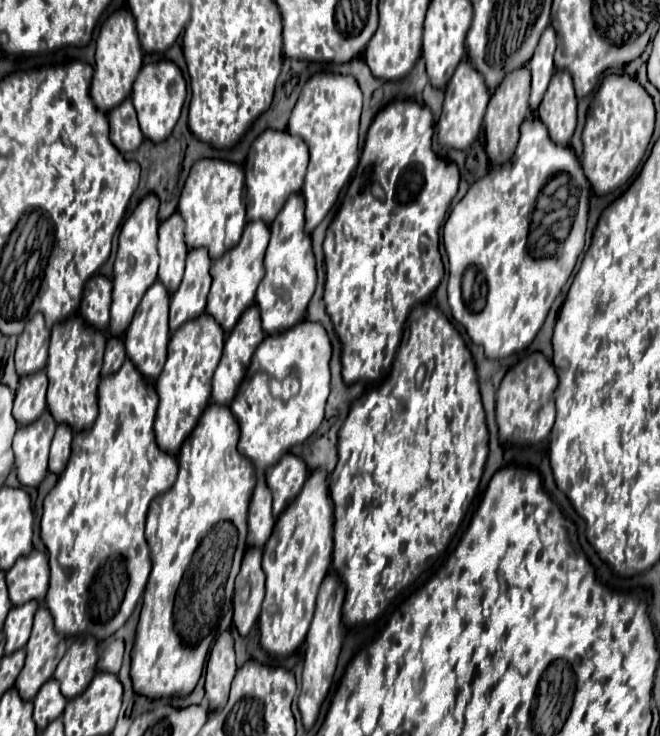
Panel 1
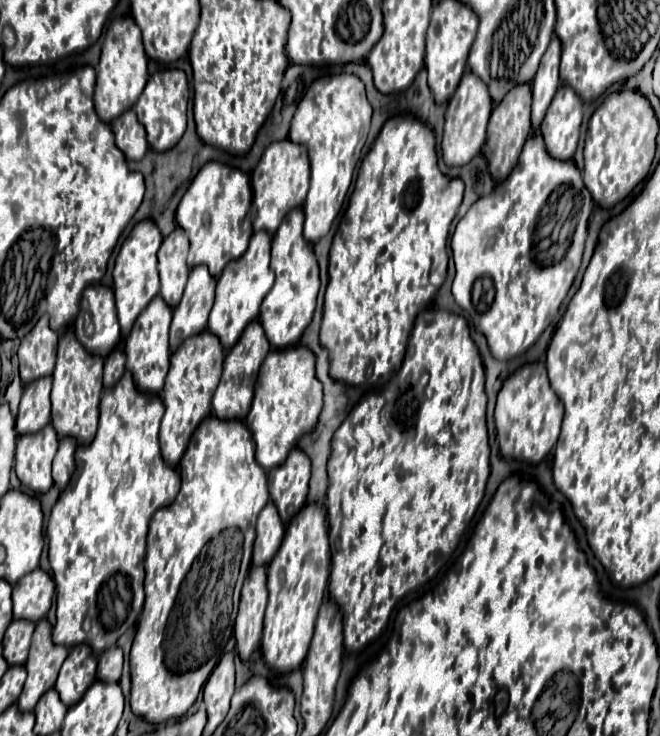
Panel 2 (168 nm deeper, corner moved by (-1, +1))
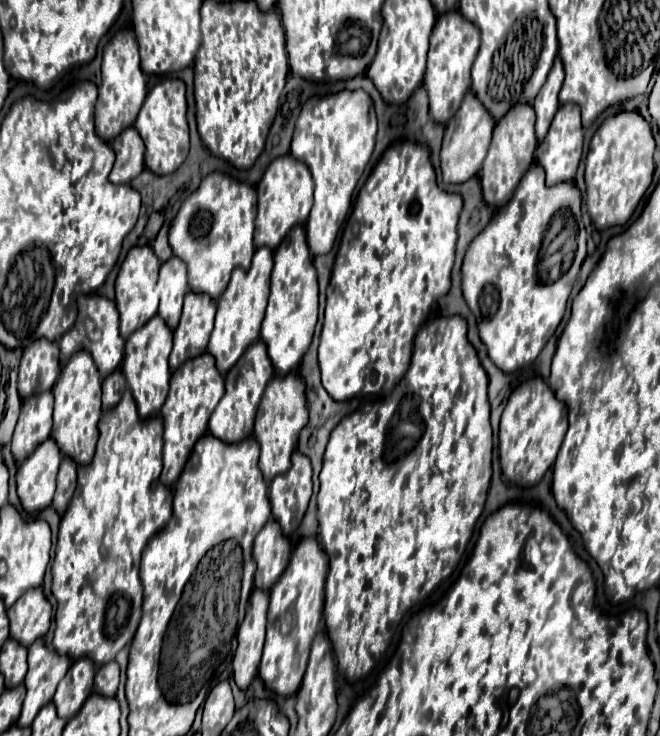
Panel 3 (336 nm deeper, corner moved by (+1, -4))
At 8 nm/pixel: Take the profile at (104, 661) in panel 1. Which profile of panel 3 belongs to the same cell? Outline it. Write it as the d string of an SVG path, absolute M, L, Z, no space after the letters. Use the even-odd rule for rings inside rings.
M109 662L101 666L95 674L95 692L101 696L113 698L117 692L117 686L119 686L119 664Z

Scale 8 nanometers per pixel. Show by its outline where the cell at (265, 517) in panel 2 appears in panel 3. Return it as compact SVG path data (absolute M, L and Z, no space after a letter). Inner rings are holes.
M271 518L257 534L253 546L253 560L257 562L255 588L269 592L279 576L285 572L291 558L291 544L283 536L279 524Z

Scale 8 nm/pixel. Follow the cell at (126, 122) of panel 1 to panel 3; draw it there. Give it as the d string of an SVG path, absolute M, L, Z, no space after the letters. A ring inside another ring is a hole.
M127 128L111 142L111 148L117 154L115 166L111 170L109 180L113 184L129 184L129 180L137 178L143 172L143 154L145 144L135 128Z

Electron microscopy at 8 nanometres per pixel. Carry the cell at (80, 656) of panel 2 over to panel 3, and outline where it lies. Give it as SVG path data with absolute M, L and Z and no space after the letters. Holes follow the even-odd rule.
M81 658L71 664L65 680L61 680L53 704L57 708L59 718L73 718L83 702L89 698L93 690L93 676L95 676L95 664L89 658Z

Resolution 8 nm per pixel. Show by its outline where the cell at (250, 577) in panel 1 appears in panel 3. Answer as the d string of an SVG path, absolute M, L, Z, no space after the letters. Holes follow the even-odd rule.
M253 590L247 616L239 626L237 640L239 646L233 656L233 678L241 690L247 690L257 676L263 640L265 640L265 616L267 616L269 596L265 592Z

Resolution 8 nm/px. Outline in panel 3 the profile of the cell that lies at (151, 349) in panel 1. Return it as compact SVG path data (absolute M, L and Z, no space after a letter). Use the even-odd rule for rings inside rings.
M155 316L153 320L149 320L149 324L145 324L143 328L139 328L137 332L133 332L133 336L129 336L127 344L125 344L125 358L121 364L121 370L127 378L127 384L133 392L139 416L143 420L153 418L161 412L161 406L167 398L169 392L169 380L171 380L171 370L169 370L169 354L171 354L171 336L173 332L167 328L167 324Z

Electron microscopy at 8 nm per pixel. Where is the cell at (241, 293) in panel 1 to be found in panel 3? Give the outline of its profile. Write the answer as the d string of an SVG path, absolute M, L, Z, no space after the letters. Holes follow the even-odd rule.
M259 248L253 256L253 264L249 270L235 268L229 288L223 292L221 300L217 300L217 316L213 336L209 340L207 352L217 360L217 370L227 374L243 352L259 338L261 322L265 316L265 304L269 298L269 276L273 270L273 252L269 248Z

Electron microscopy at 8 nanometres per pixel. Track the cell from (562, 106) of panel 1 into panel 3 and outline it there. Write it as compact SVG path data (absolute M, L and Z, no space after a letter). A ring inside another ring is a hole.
M563 104L549 128L549 136L545 136L543 142L539 142L537 152L535 152L535 160L537 164L543 166L545 174L547 174L547 184L555 186L559 182L569 182L575 178L575 172L579 168L579 160L581 160L581 152L583 152L583 126L581 126L581 110L577 108L577 104Z

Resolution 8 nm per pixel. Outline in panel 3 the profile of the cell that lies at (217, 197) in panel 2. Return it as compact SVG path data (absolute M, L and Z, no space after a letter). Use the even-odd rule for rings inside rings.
M211 172L207 178L203 178L199 188L181 204L169 230L169 244L173 256L187 264L191 292L207 294L217 300L225 292L233 268L241 266L243 270L249 270L255 254L255 216L255 187L237 182L221 172Z

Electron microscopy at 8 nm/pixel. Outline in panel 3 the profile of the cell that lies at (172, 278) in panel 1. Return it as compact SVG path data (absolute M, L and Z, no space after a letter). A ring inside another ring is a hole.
M173 256L169 262L161 264L157 292L159 292L159 298L161 298L159 316L165 320L165 324L171 330L175 330L177 324L179 324L179 318L181 318L183 298L189 292L185 262L181 262Z

